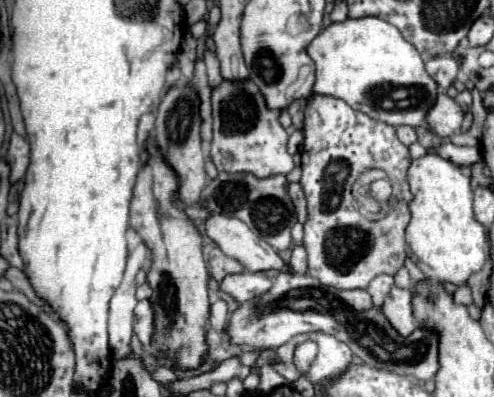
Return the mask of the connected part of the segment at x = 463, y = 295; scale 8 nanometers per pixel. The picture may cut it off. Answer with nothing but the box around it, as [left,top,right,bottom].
[454,286,472,306]

